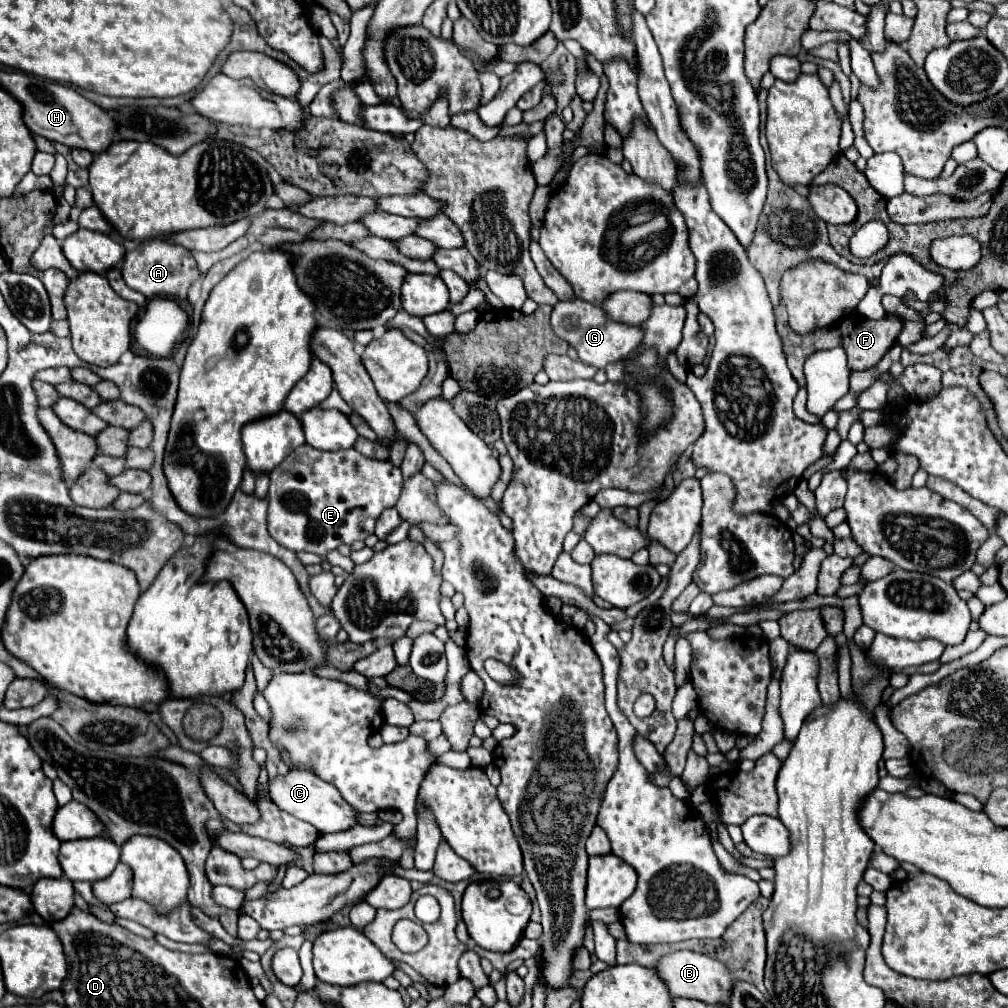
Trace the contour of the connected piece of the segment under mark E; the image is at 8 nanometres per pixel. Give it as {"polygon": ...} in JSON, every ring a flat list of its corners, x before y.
{"polygon":[[304,444,296,448,282,464,278,464,274,472,270,472,268,530,274,540,288,550,326,556,340,544,350,546,352,542,366,540,370,534,374,534,378,516,398,502,402,484,402,472,390,460,374,460,362,456,354,448,338,452,318,452,316,448,310,448,310,444]]}

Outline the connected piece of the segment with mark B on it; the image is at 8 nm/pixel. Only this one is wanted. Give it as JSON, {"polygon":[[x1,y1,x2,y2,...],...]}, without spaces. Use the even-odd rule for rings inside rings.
{"polygon":[[678,950,678,952,666,954,664,958,658,960,656,972,666,982,668,992,672,996,694,998,694,1000,702,1000,708,1004,726,1004,726,1000,730,996,730,988,734,984,734,976,730,974,730,970,724,964,720,964,718,960,714,960,706,954,692,952,692,950]]}

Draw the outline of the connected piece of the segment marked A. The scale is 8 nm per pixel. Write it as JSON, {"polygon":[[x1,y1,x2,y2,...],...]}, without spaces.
{"polygon":[[150,240,138,244,134,250,128,250,124,254,122,276,132,290,142,292,146,298,154,298,160,294,186,298,190,284,198,278,198,268,190,250,178,244,170,244,168,240]]}

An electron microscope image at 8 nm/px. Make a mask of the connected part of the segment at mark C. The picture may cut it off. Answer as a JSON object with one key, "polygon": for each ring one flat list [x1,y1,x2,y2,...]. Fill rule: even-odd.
{"polygon":[[288,772,284,778,278,776,276,780,270,782,270,796,272,800,278,804,278,808,286,810,288,814,314,824,314,828,318,828,320,834,334,834,334,832,346,832,354,826,358,826,358,810,350,808,350,804,346,804,346,800,342,800,338,788,334,788,332,784,320,780,318,776,310,774,310,772]]}

